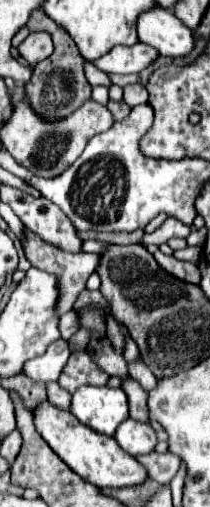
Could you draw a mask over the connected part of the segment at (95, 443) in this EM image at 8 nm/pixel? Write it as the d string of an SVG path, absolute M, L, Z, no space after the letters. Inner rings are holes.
M40 402L40 406L34 408L34 426L36 432L48 442L48 446L86 482L98 486L98 488L124 488L142 484L146 480L146 470L142 470L142 464L136 462L134 456L126 454L112 436L98 434L96 430L90 430L88 426L82 426L78 418L74 418L68 410L56 408L50 402Z

